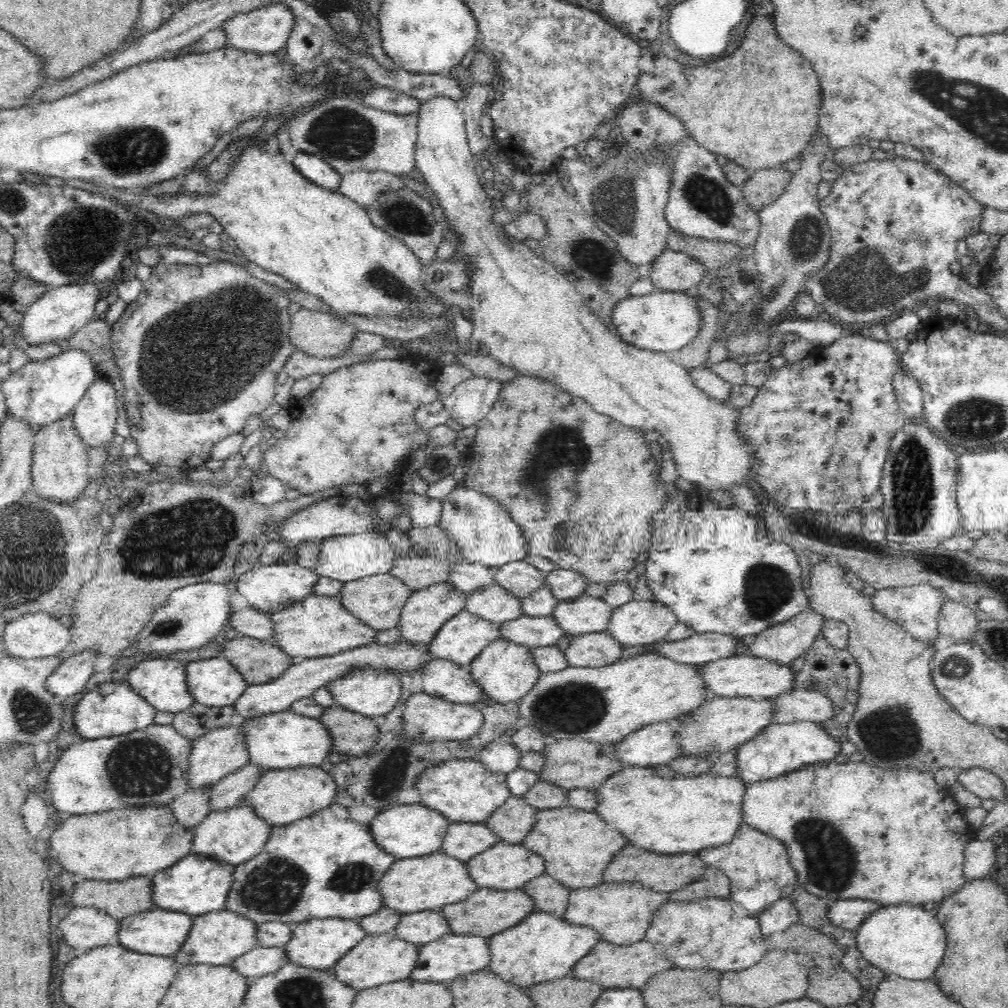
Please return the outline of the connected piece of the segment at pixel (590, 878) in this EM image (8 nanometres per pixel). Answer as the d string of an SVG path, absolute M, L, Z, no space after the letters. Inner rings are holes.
M566 805L540 809L538 822L521 843L548 860L548 876L556 876L556 880L570 888L590 888L604 882L604 870L628 844L628 838L618 830L608 828L595 810L586 811Z

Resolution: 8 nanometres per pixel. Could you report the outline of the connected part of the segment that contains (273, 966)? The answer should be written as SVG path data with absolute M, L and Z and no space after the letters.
M260 947L246 952L233 963L233 968L246 977L264 977L279 972L291 963L284 947Z

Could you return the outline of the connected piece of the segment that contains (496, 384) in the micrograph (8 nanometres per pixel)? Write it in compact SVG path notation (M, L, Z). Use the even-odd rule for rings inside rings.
M472 376L454 386L442 401L452 419L463 427L472 426L492 410L500 388L500 381Z

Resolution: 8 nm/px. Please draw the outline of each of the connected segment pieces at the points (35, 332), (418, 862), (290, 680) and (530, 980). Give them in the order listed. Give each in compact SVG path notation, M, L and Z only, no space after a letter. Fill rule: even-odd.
M93 284L70 285L60 288L48 288L42 298L35 300L22 313L19 331L22 339L30 347L42 347L56 344L60 340L70 340L97 318L94 306L99 300L98 289Z
M441 851L396 861L380 880L379 887L383 891L385 906L404 913L420 912L424 909L442 909L447 904L467 899L480 888L472 878L467 861Z
M398 640L390 644L370 643L369 645L333 653L332 656L306 658L292 665L281 677L264 684L250 684L232 704L236 720L259 719L261 716L291 710L291 706L299 700L312 697L318 688L329 685L332 681L348 676L356 670L382 671L385 675L401 676L421 674L434 656L424 643Z
M534 912L502 934L492 935L492 964L489 969L524 988L571 975L574 966L603 941L595 928L574 926L552 912Z

